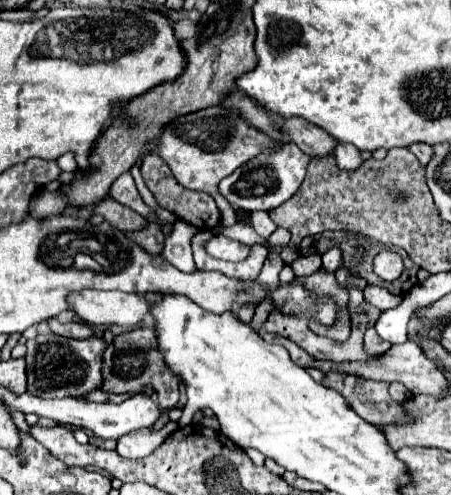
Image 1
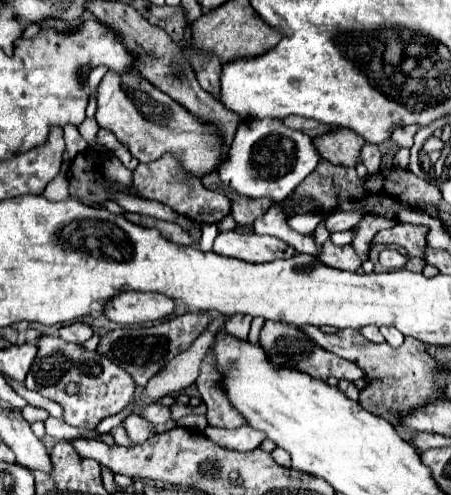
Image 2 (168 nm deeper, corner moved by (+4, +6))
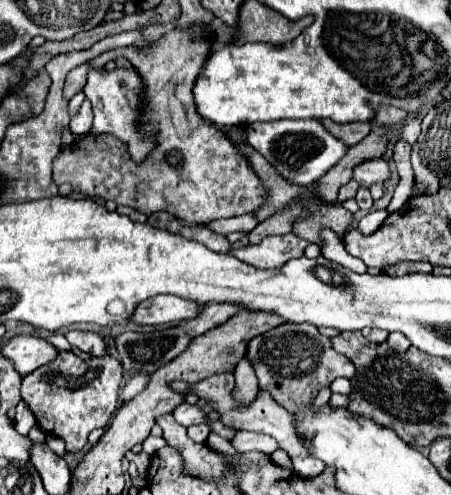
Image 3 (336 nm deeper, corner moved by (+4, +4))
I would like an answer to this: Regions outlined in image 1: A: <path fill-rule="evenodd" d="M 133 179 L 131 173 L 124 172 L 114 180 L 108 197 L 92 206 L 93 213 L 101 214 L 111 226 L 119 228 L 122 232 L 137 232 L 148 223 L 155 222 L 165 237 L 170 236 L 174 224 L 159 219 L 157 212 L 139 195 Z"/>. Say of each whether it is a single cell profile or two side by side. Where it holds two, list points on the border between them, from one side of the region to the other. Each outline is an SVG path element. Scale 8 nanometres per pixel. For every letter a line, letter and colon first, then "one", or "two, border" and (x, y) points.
A: two, border (108, 197), (110, 196), (138, 212), (148, 222)

